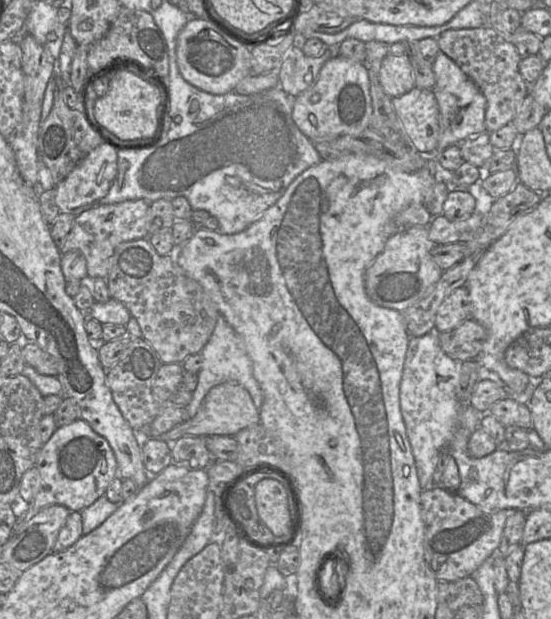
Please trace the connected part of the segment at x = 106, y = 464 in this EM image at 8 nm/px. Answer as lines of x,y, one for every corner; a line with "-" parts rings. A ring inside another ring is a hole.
83,419
57,428
37,454
34,467
41,476
41,488
29,503
35,515
51,505
63,505
77,512
93,504
118,476
117,462
108,441

